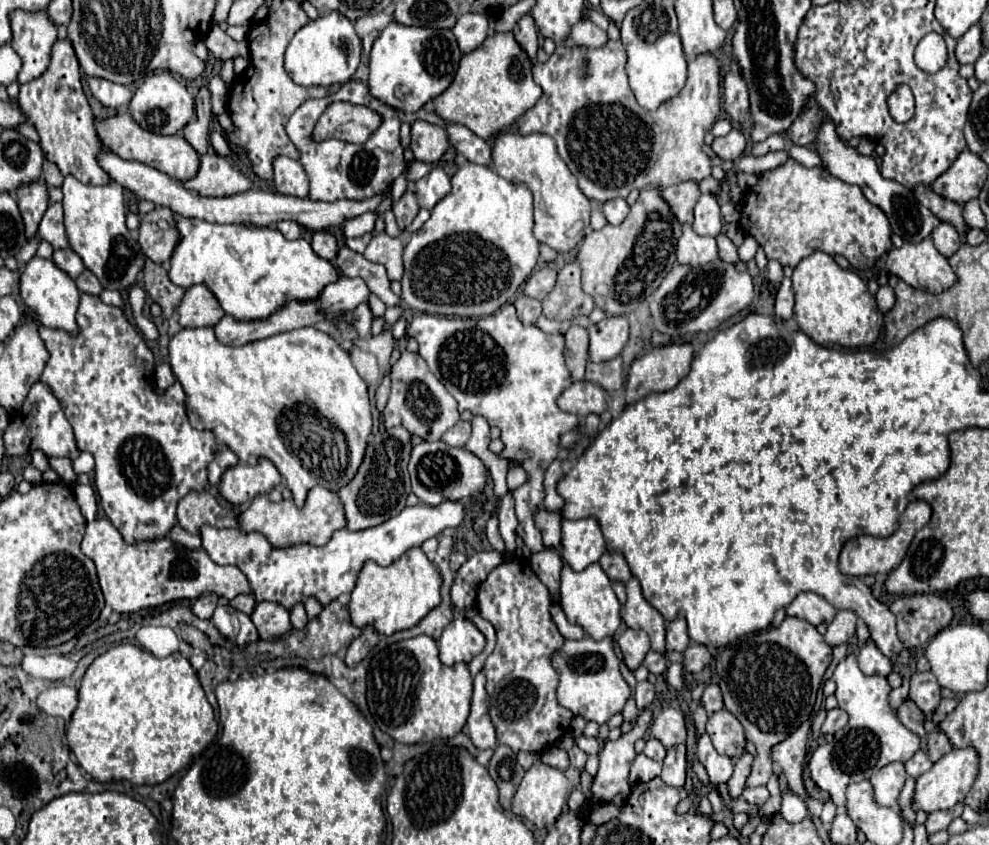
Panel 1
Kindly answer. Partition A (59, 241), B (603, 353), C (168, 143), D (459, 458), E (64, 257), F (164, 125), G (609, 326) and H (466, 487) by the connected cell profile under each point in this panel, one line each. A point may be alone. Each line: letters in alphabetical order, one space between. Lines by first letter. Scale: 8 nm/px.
A
B G
C
D H
E
F

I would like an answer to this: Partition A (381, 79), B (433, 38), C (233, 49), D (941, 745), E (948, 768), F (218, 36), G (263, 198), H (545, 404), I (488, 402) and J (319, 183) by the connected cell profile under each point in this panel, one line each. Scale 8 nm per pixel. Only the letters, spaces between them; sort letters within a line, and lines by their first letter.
A B
C F
D
E
G
H I
J

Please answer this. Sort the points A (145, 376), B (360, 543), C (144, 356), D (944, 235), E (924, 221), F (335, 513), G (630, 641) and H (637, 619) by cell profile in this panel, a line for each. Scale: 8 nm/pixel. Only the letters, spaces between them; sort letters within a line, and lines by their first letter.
A C
B
D
E
F
G
H

